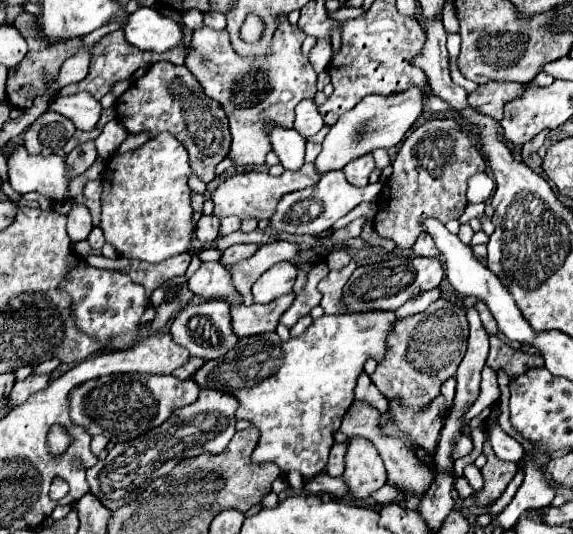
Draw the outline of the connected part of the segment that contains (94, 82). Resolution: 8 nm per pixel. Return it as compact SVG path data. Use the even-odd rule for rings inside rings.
M114 31L110 33L108 37L104 37L96 47L94 47L94 53L92 53L92 63L90 63L90 73L84 81L80 83L74 83L74 85L68 85L64 89L60 89L58 93L60 95L72 95L72 93L78 93L78 91L88 91L94 95L94 99L102 99L106 93L112 91L114 83L118 81L124 81L124 79L130 79L134 75L136 69L144 67L146 63L156 63L156 61L170 61L170 63L176 63L176 65L182 65L184 63L184 57L186 57L184 46L176 47L176 49L170 49L168 53L156 53L156 51L142 51L142 49L136 49L134 45L130 45L126 39L124 39L124 33L122 31Z

